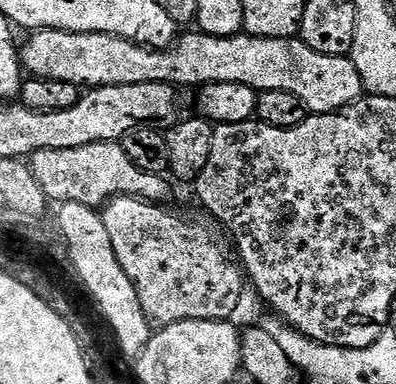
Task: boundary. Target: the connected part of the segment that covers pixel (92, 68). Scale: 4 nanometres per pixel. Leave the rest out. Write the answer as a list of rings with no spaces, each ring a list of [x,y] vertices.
[[[36,29],[17,53],[17,60],[35,79],[59,81],[68,87],[83,85],[100,89],[102,85],[195,85],[237,83],[256,91],[288,93],[296,97],[308,114],[336,113],[364,96],[357,67],[350,56],[321,55],[298,39],[268,37],[211,37],[192,31],[178,38],[166,49],[148,49],[123,37],[108,33],[70,33],[60,29]]]

